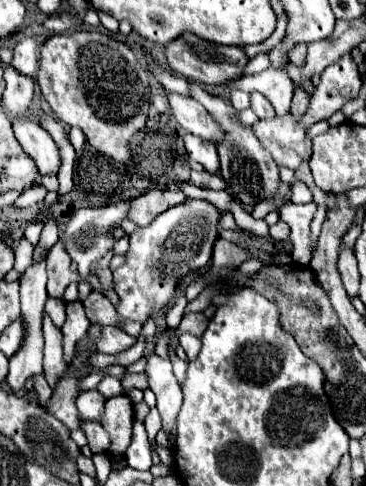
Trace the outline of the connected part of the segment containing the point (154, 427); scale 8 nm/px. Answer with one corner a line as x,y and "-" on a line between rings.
151,409
149,415
145,417
145,429
149,433
149,441
155,445
155,435
161,429
161,417
159,417
159,411
157,409

